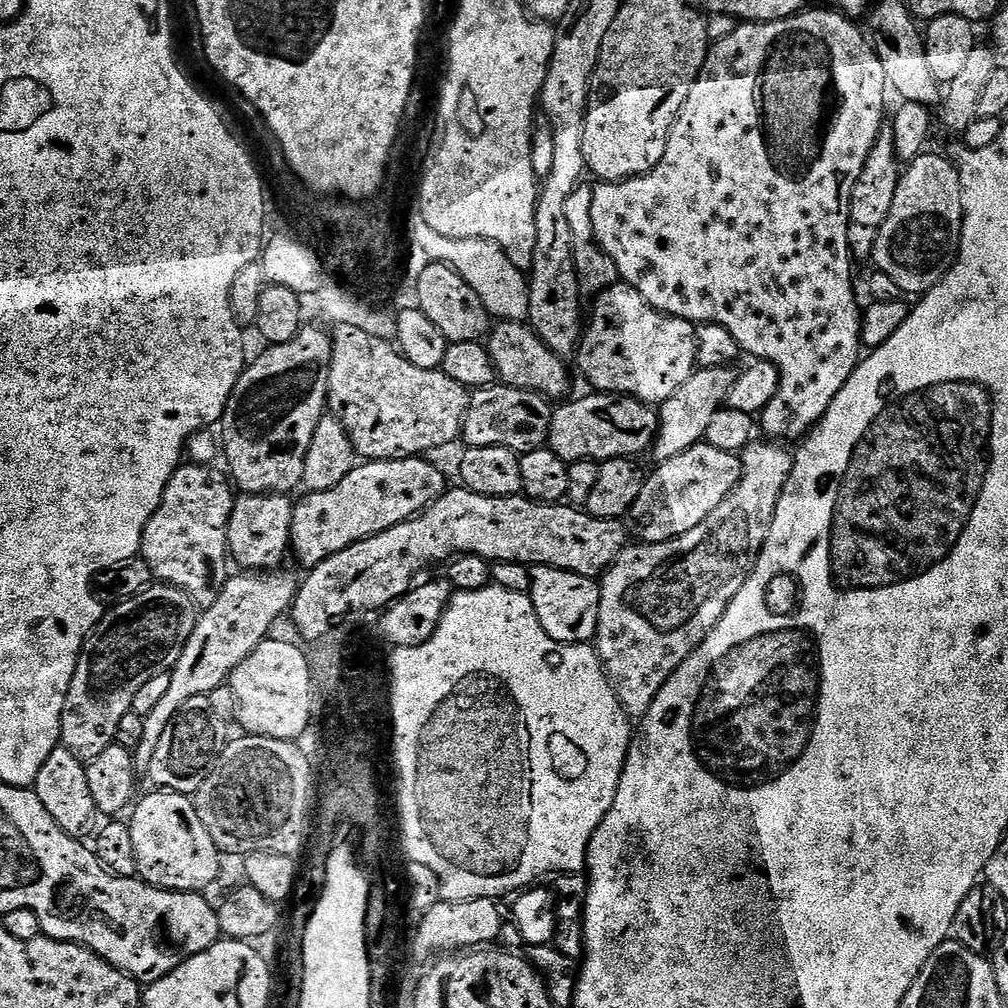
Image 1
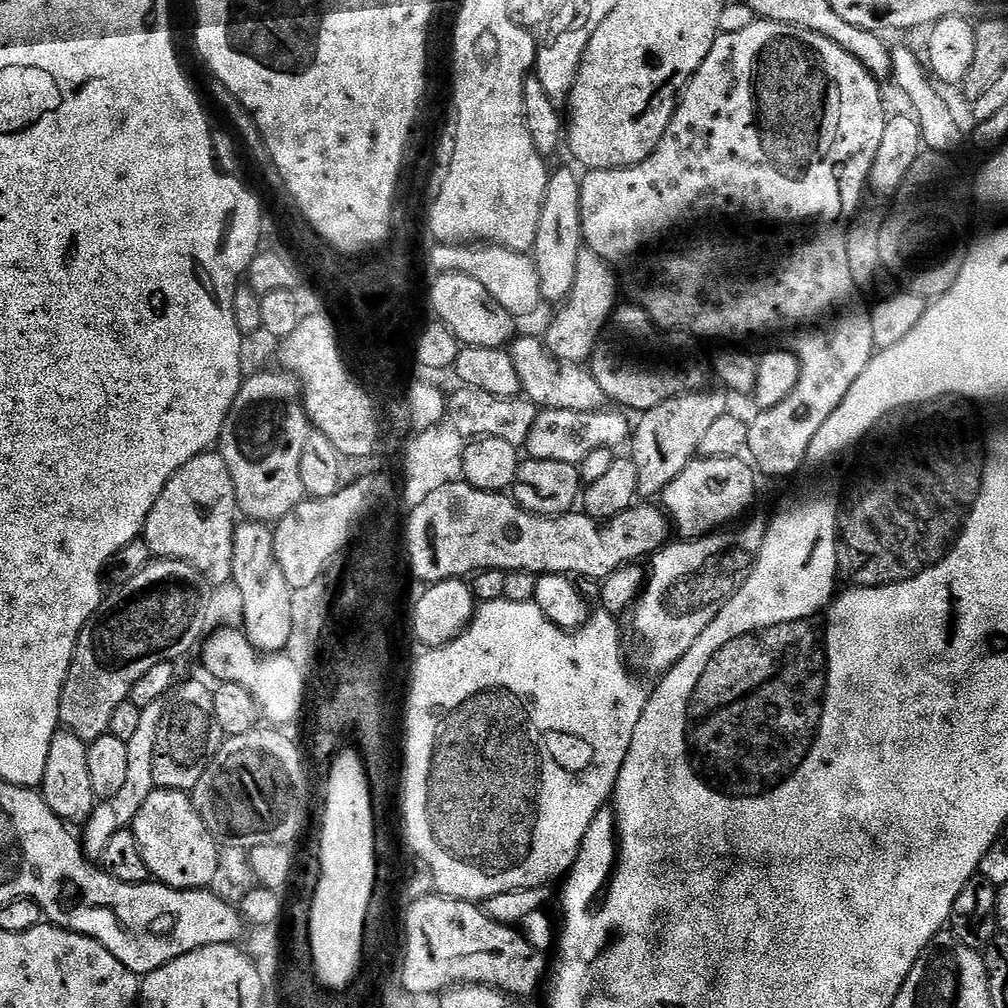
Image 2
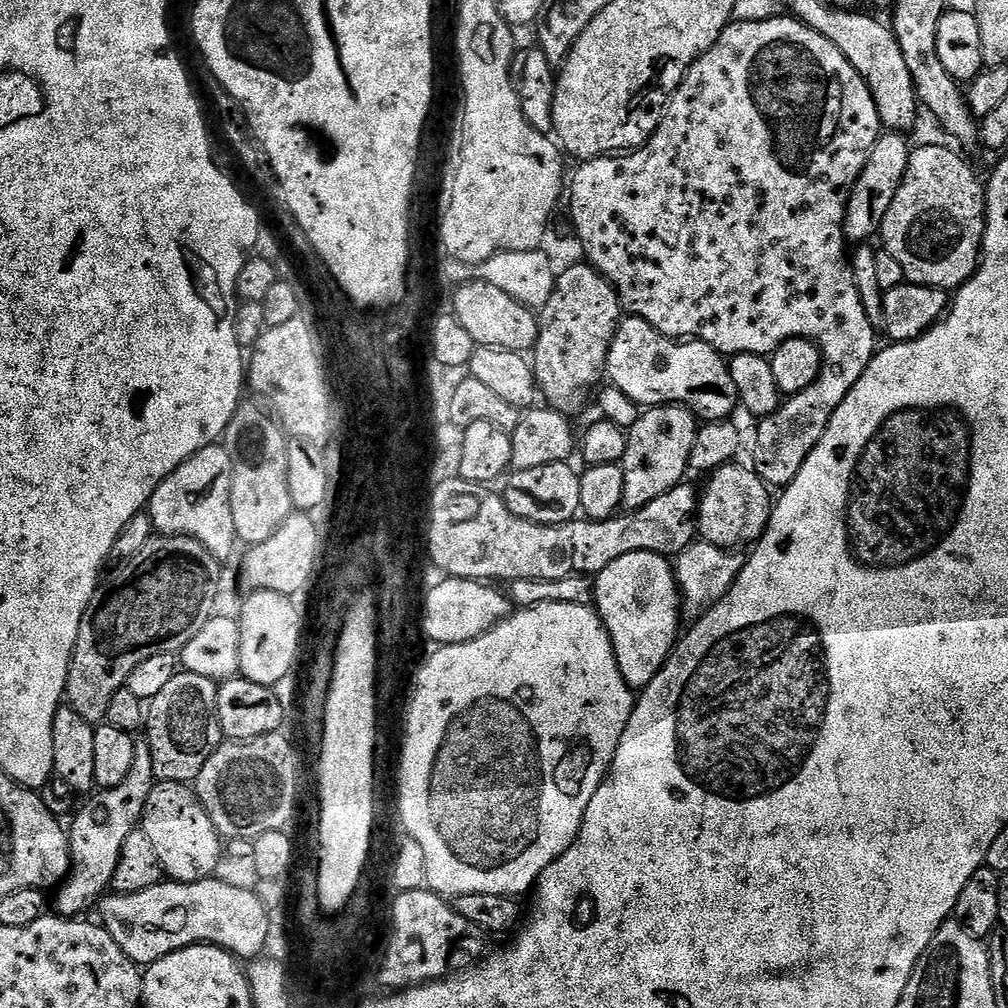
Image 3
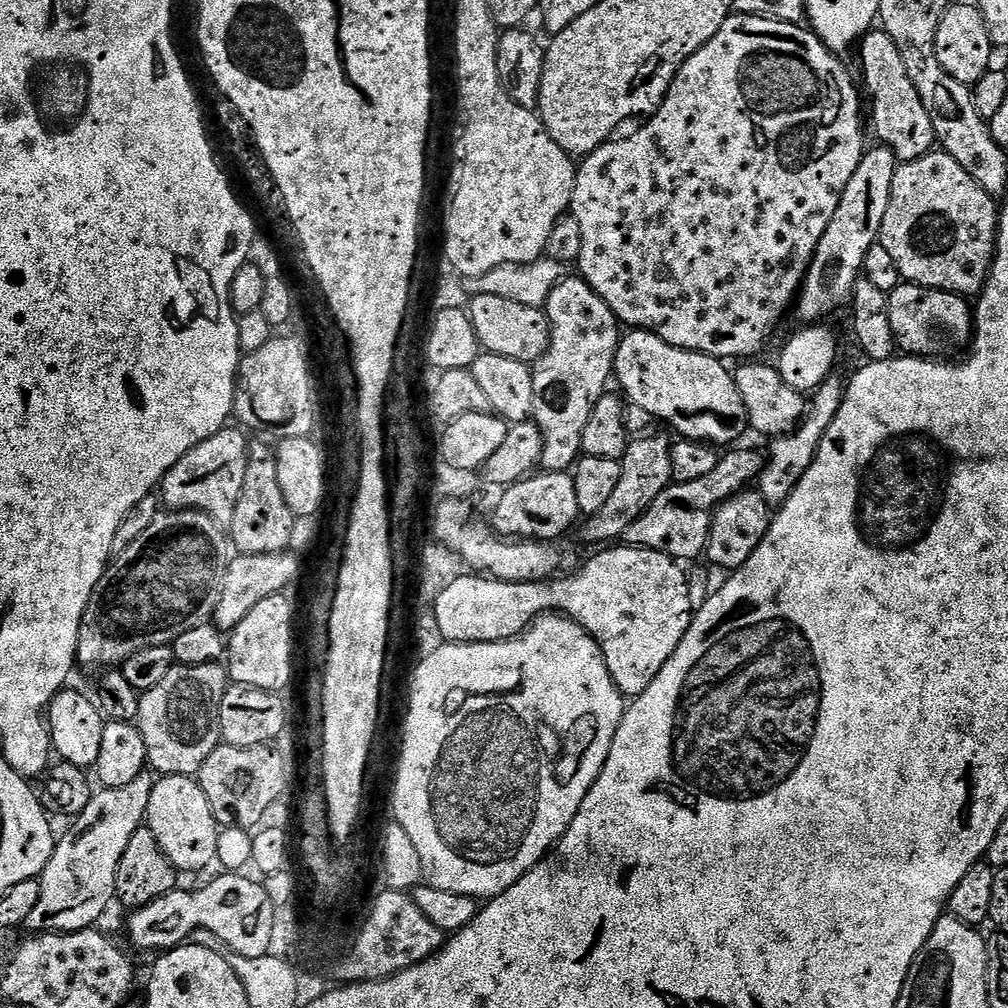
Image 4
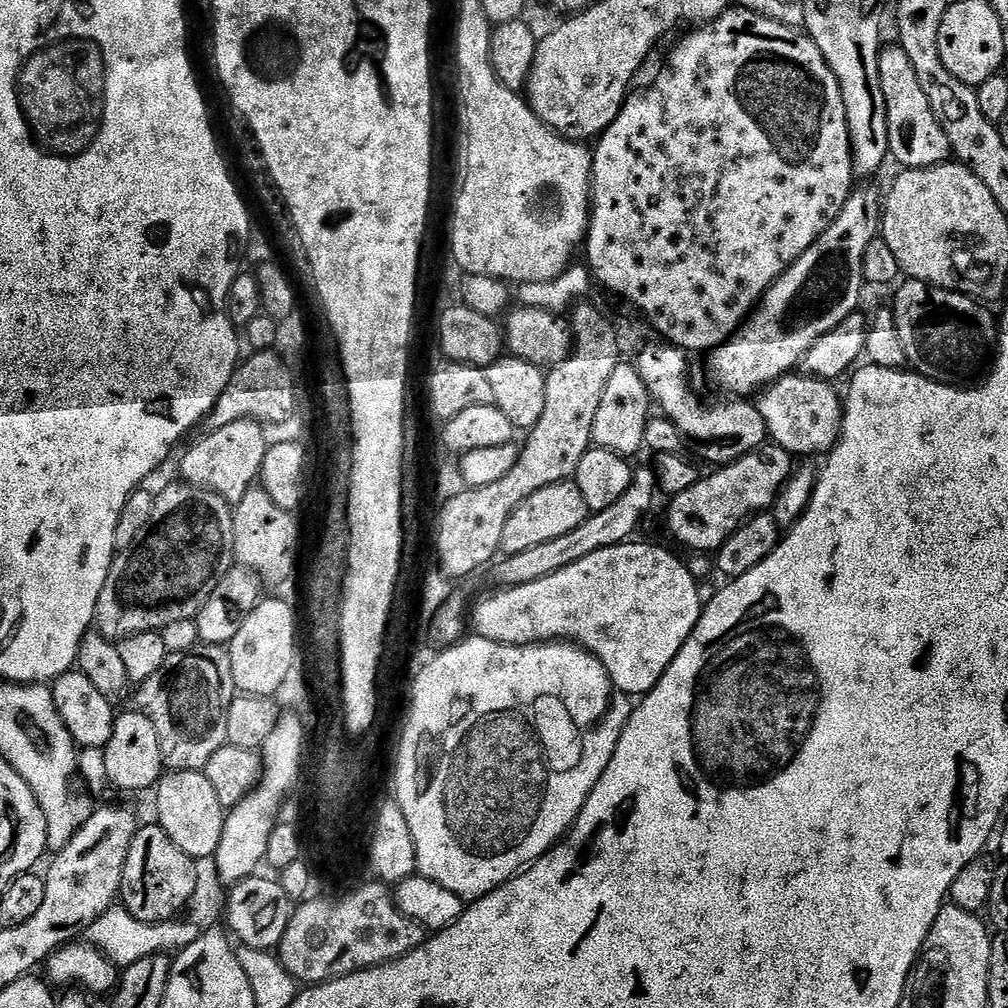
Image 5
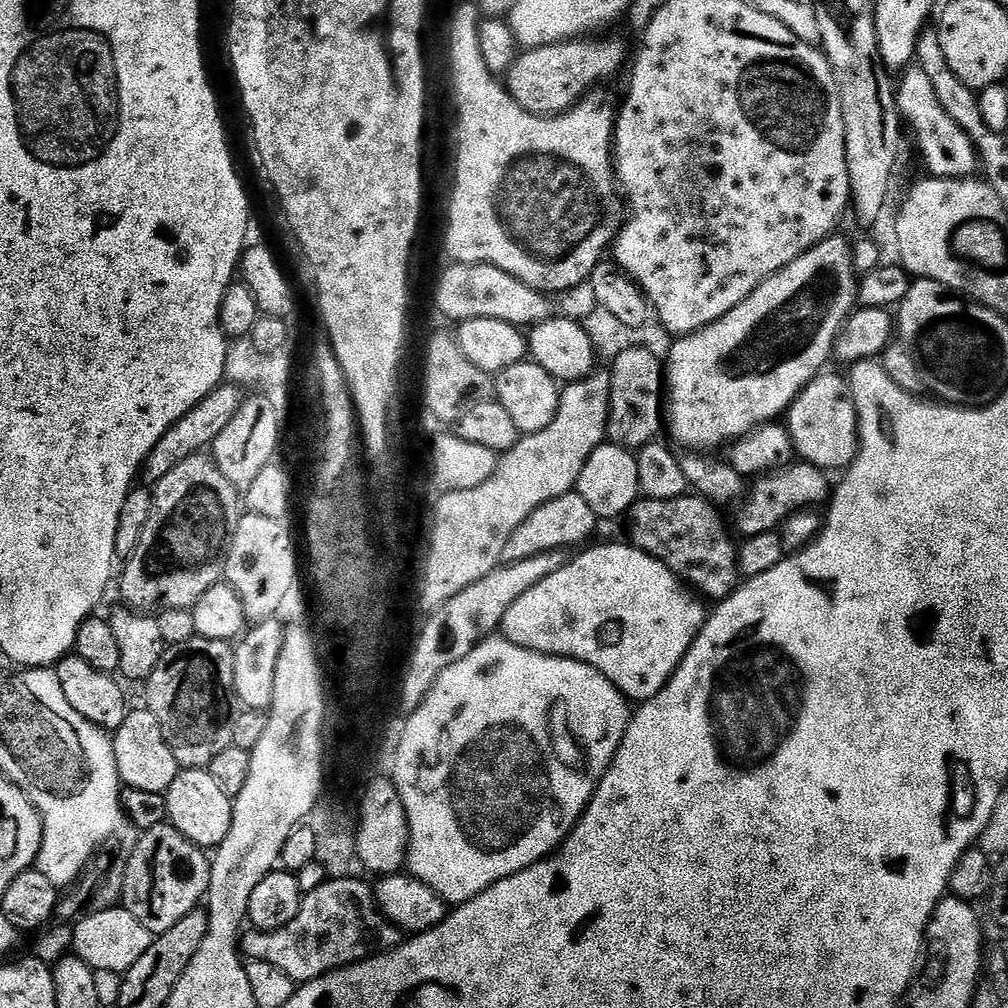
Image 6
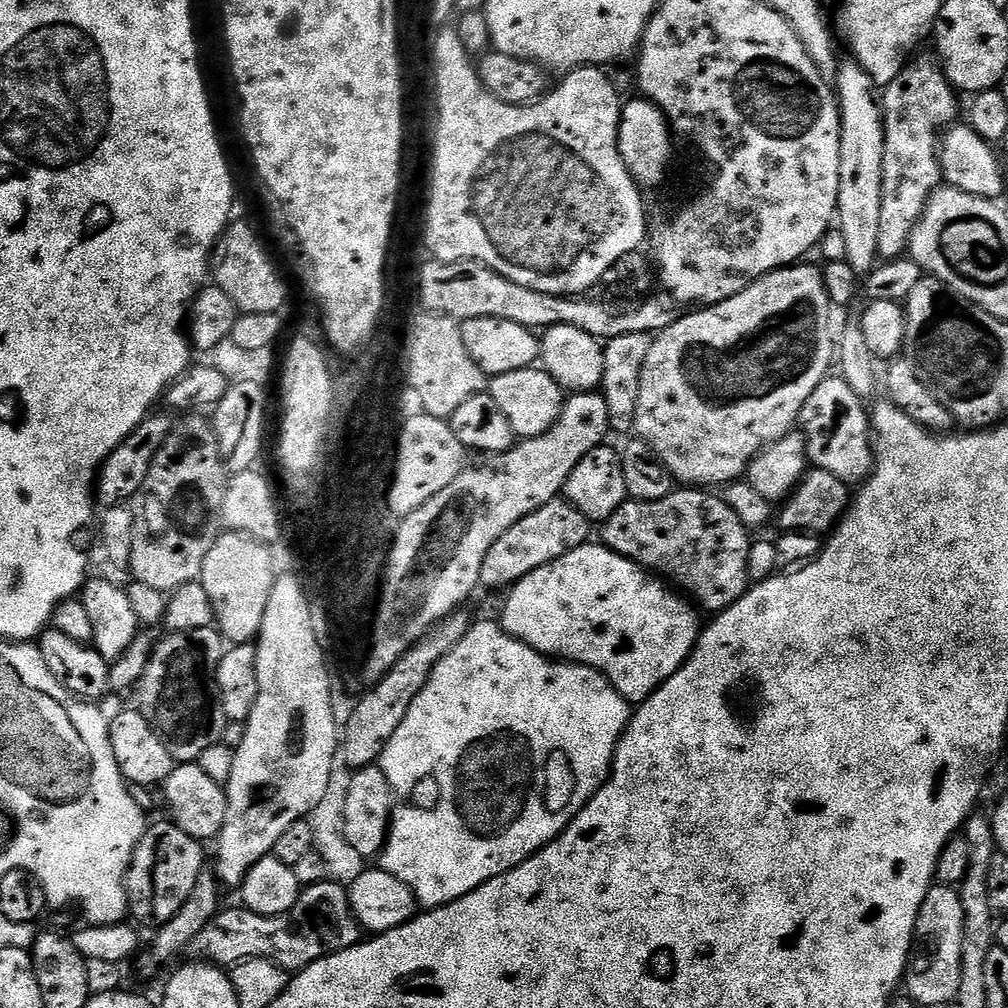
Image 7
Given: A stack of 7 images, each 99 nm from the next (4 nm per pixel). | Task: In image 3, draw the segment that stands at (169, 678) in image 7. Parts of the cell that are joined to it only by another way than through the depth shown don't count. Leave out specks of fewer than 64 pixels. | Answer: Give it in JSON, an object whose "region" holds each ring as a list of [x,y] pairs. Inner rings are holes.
{"region":[[[180,670],[167,686],[147,701],[146,739],[157,781],[191,785],[202,766],[210,762],[210,754],[218,750],[225,737],[219,726],[217,687],[217,681],[202,674]]]}

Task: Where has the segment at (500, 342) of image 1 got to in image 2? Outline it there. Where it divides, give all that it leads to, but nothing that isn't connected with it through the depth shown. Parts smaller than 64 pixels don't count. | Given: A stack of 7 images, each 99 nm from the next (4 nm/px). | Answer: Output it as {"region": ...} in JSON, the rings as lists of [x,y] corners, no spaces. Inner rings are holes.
{"region":[[[519,335],[509,344],[508,351],[514,370],[518,373],[523,395],[539,409],[590,410],[607,407],[608,399],[592,372],[581,363],[561,361],[547,347],[540,337]]]}

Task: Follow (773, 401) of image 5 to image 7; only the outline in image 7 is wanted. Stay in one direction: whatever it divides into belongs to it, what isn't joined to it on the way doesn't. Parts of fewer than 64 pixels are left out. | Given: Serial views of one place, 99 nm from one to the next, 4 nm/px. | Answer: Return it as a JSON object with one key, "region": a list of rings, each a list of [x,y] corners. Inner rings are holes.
{"region":[[[829,378],[823,380],[806,398],[806,406],[800,411],[799,427],[804,433],[804,438],[808,442],[808,458],[815,467],[826,470],[834,474],[842,483],[849,486],[863,485],[864,481],[872,475],[874,467],[874,433],[872,431],[872,422],[869,409],[865,401],[851,389],[851,386],[843,378]]]}

